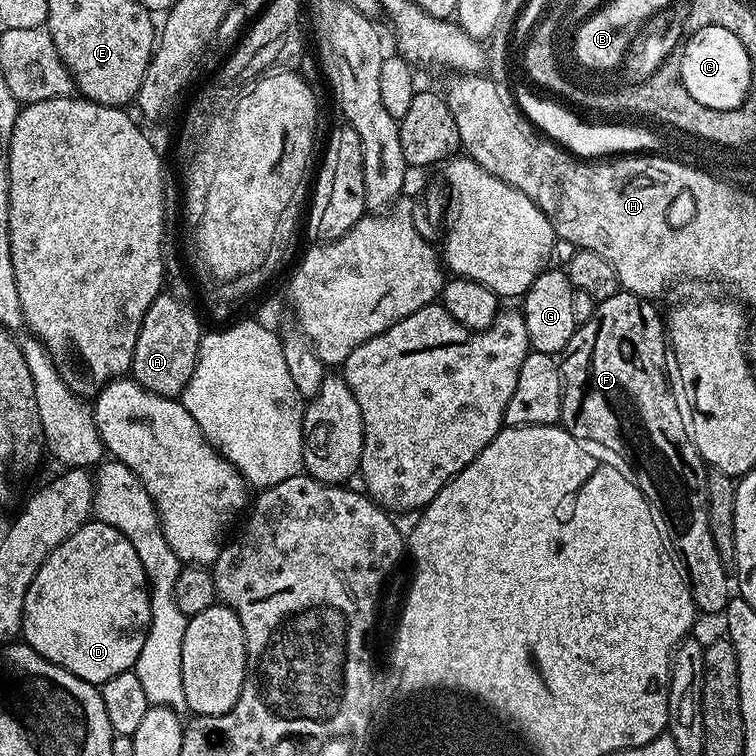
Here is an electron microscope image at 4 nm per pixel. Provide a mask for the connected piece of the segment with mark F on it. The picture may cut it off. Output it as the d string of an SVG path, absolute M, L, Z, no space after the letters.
M621 290L599 301L590 320L577 327L559 361L560 374L564 377L562 427L575 440L587 446L594 458L613 464L622 470L622 474L626 474L626 478L635 482L638 490L642 490L658 530L670 541L671 551L678 557L688 577L697 609L701 613L723 613L730 599L730 576L724 573L727 572L726 566L718 558L718 550L710 534L709 469L692 441L690 405L684 396L680 368L676 363L670 363L666 324L656 313L656 306L651 300Z

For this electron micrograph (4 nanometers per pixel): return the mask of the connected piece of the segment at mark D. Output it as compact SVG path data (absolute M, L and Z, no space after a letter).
M98 518L89 519L74 534L70 534L62 541L59 546L53 550L42 562L38 574L34 574L34 582L30 582L30 590L26 590L26 606L24 607L24 627L22 629L23 643L29 648L33 648L42 658L46 658L52 664L57 664L59 668L64 668L70 674L82 678L88 684L101 685L106 683L114 674L133 671L138 662L138 654L142 654L142 642L148 633L148 624L152 621L150 618L150 598L148 597L148 579L142 570L142 562L138 559L138 550L130 546L130 538L122 534L114 526L102 522Z

